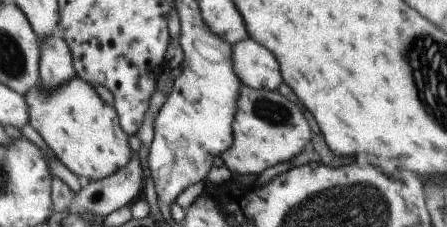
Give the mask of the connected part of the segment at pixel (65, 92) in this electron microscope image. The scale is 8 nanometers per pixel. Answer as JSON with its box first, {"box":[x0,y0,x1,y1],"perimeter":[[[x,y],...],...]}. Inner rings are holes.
{"box":[22,76,128,182],"perimeter":[[[74,76],[52,92],[44,92],[42,86],[36,84],[22,98],[28,106],[28,124],[50,148],[55,158],[82,182],[106,178],[128,164],[128,136],[118,126],[114,107],[103,102],[83,80]]]}

